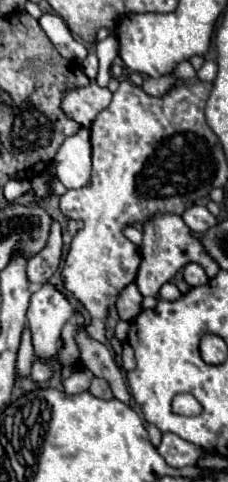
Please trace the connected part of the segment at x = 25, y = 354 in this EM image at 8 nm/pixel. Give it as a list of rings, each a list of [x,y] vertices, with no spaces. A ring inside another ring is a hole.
[[[25,327],[23,337],[21,337],[21,347],[19,347],[19,357],[17,357],[17,375],[19,375],[19,379],[29,377],[33,357],[35,355],[33,355],[33,347],[31,347],[31,333]]]

